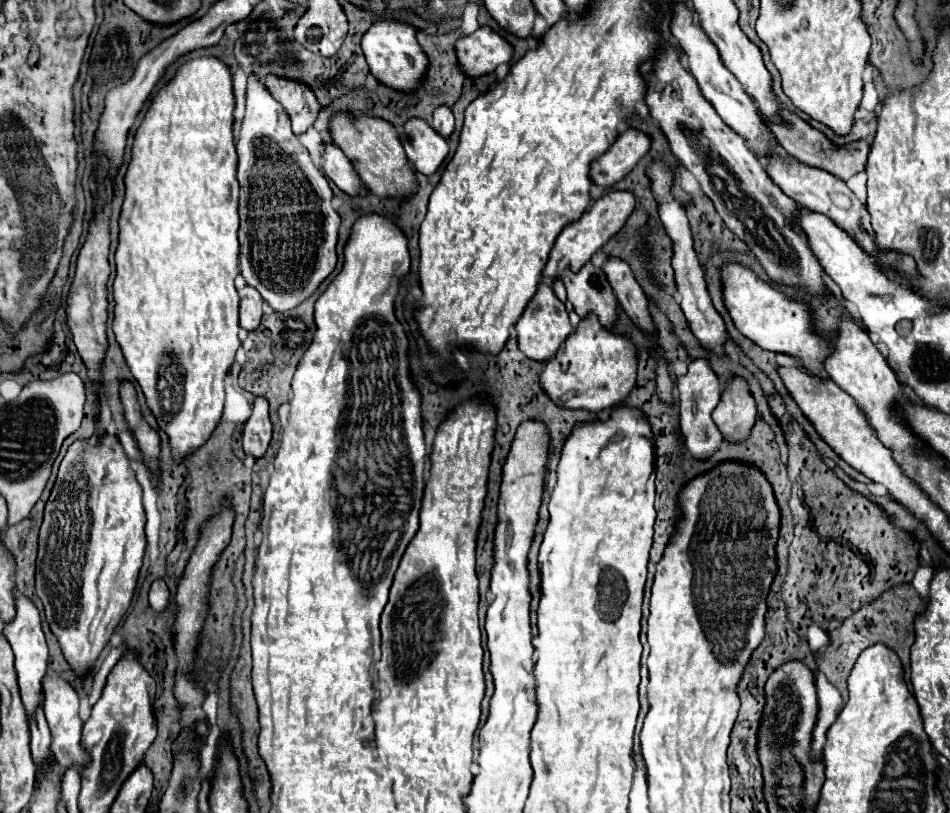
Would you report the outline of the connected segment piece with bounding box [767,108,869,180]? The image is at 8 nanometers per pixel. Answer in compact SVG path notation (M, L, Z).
M783 108L783 118L789 120L791 128L785 128L785 126L775 126L767 120L771 132L777 136L779 144L783 144L783 148L793 156L797 158L799 162L803 164L809 164L809 166L815 166L815 168L821 168L821 170L827 170L831 172L833 176L841 178L841 180L849 180L853 174L865 170L865 160L867 160L867 154L869 154L869 144L867 140L859 140L859 142L851 142L851 144L845 144L845 146L835 146L823 132L815 132L815 128L811 128L805 120L801 120L799 116L795 116L793 112L789 112L787 108Z

